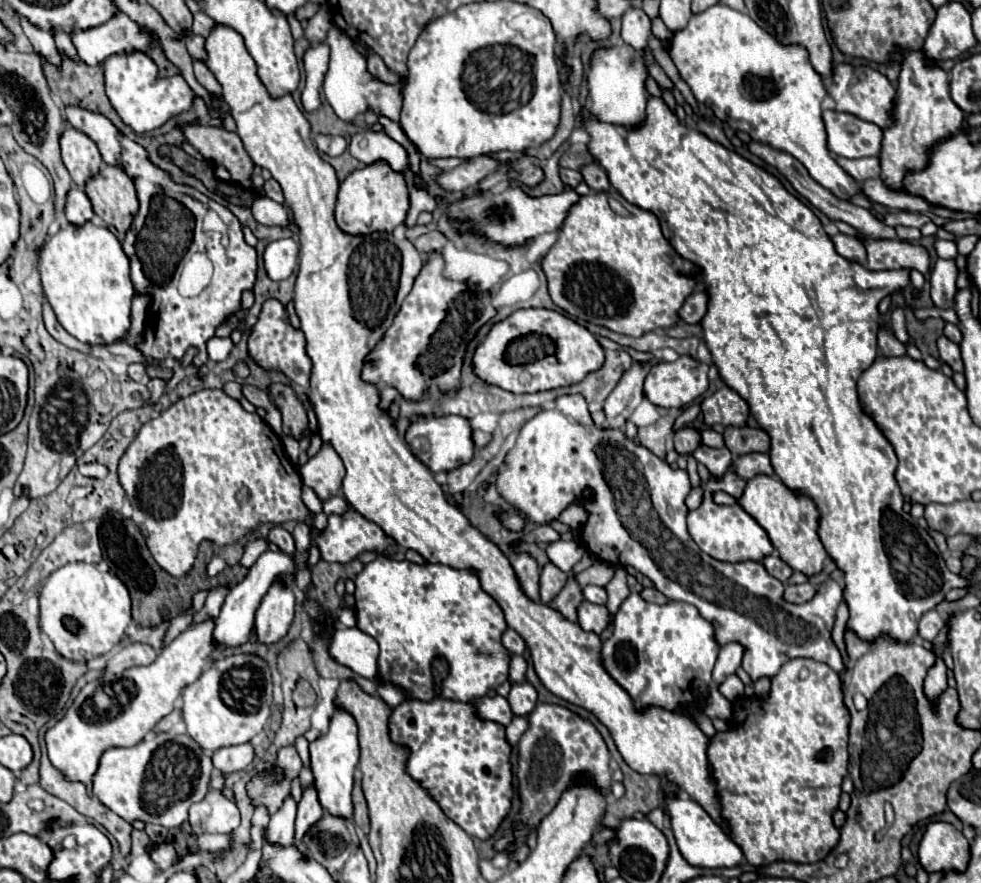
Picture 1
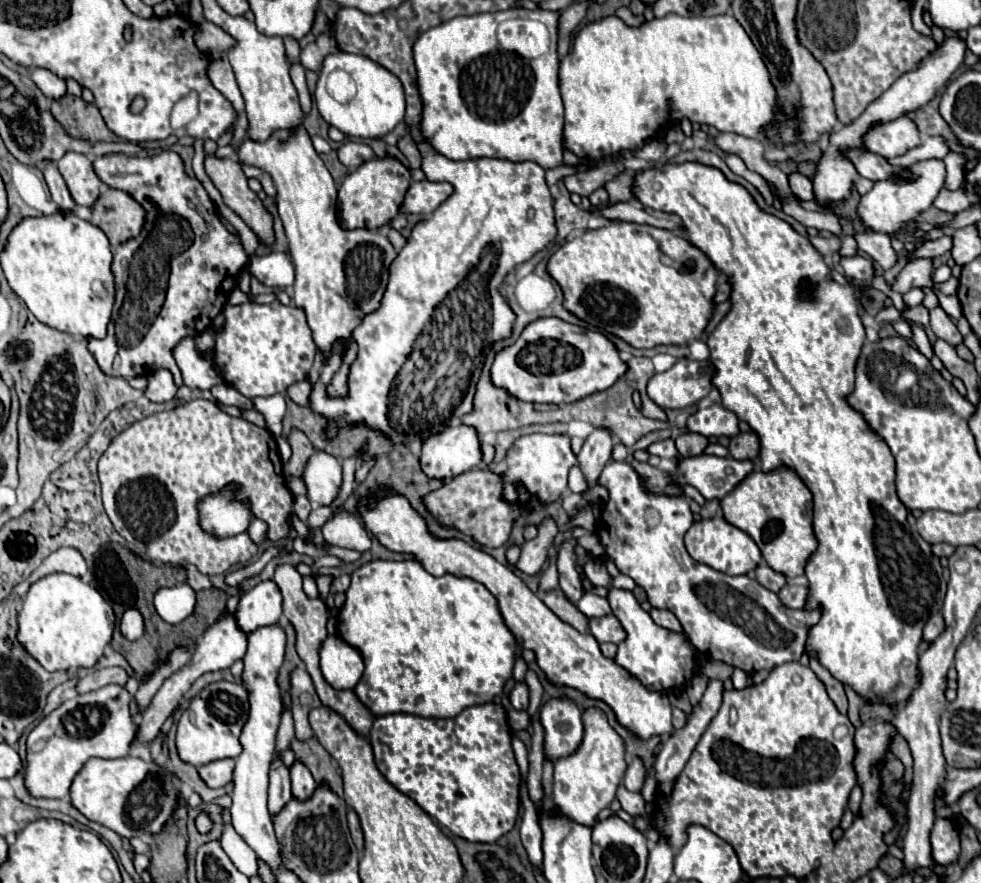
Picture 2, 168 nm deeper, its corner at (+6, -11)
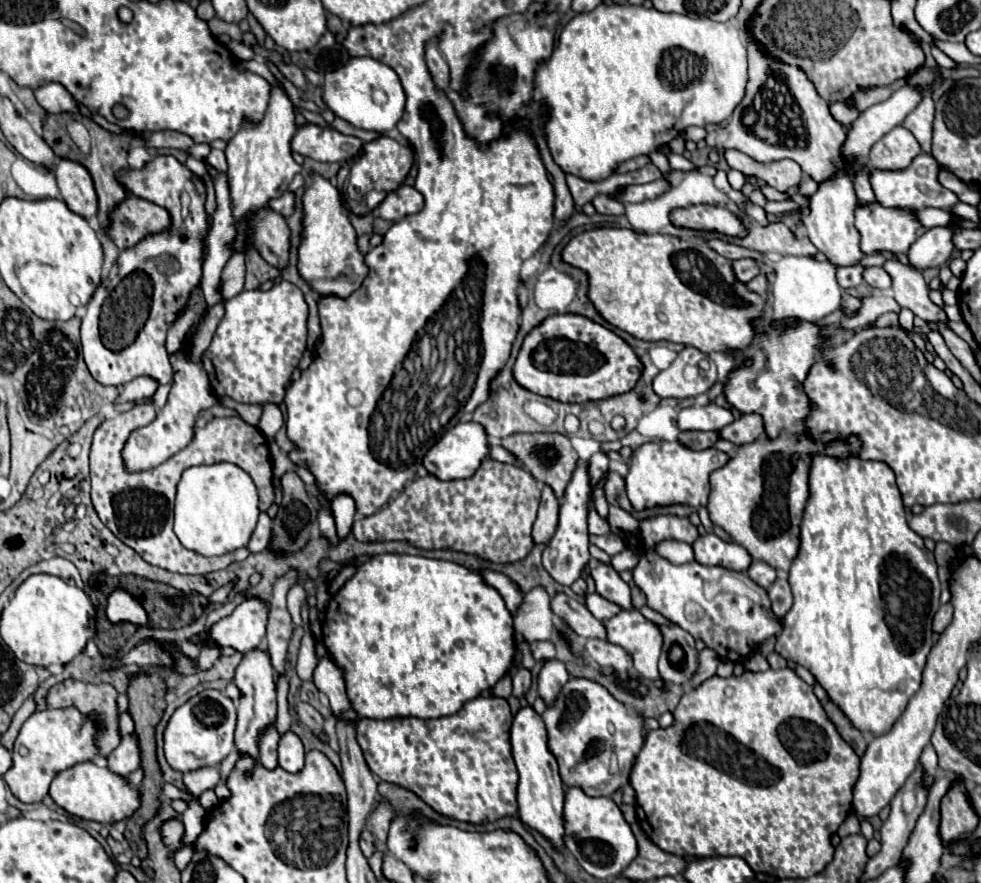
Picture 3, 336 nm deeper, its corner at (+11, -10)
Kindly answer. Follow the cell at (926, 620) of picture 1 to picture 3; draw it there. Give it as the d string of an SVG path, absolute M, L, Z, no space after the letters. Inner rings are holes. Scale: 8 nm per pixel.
M946 603L946 605L942 605L942 607L938 609L938 613L934 615L932 629L934 629L936 633L942 633L942 631L950 625L950 621L952 621L952 603Z

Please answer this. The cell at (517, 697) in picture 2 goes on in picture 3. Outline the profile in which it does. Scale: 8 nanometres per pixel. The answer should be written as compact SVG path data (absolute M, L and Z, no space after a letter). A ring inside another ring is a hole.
M520 667L518 673L514 675L514 691L512 693L516 697L522 697L528 691L528 687L530 687L530 671L524 669L524 667Z

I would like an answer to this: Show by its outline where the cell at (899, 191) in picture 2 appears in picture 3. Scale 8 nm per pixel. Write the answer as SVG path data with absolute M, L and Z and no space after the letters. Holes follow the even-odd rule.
M878 203L856 209L856 229L862 235L860 249L864 255L894 253L906 255L918 239L920 223L906 209L888 209Z

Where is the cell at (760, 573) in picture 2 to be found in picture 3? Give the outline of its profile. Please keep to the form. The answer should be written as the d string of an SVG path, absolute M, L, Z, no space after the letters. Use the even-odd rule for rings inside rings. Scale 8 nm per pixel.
M754 561L754 563L748 567L748 577L750 577L754 583L758 583L760 587L768 589L768 587L774 583L774 579L776 579L776 571L774 571L768 563L764 563L764 561Z

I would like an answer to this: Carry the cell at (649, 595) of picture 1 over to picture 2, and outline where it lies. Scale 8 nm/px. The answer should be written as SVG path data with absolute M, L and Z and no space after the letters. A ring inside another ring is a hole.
M651 608L651 618L659 624L659 626L663 626L663 628L667 628L667 630L675 630L675 632L679 632L681 630L681 624L679 624L679 620L669 612L669 610L659 610L659 608Z

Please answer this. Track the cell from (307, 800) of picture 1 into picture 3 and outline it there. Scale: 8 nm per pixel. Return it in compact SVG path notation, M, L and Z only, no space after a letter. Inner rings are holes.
M286 731L278 743L278 765L286 771L300 771L304 767L304 747L296 733Z

